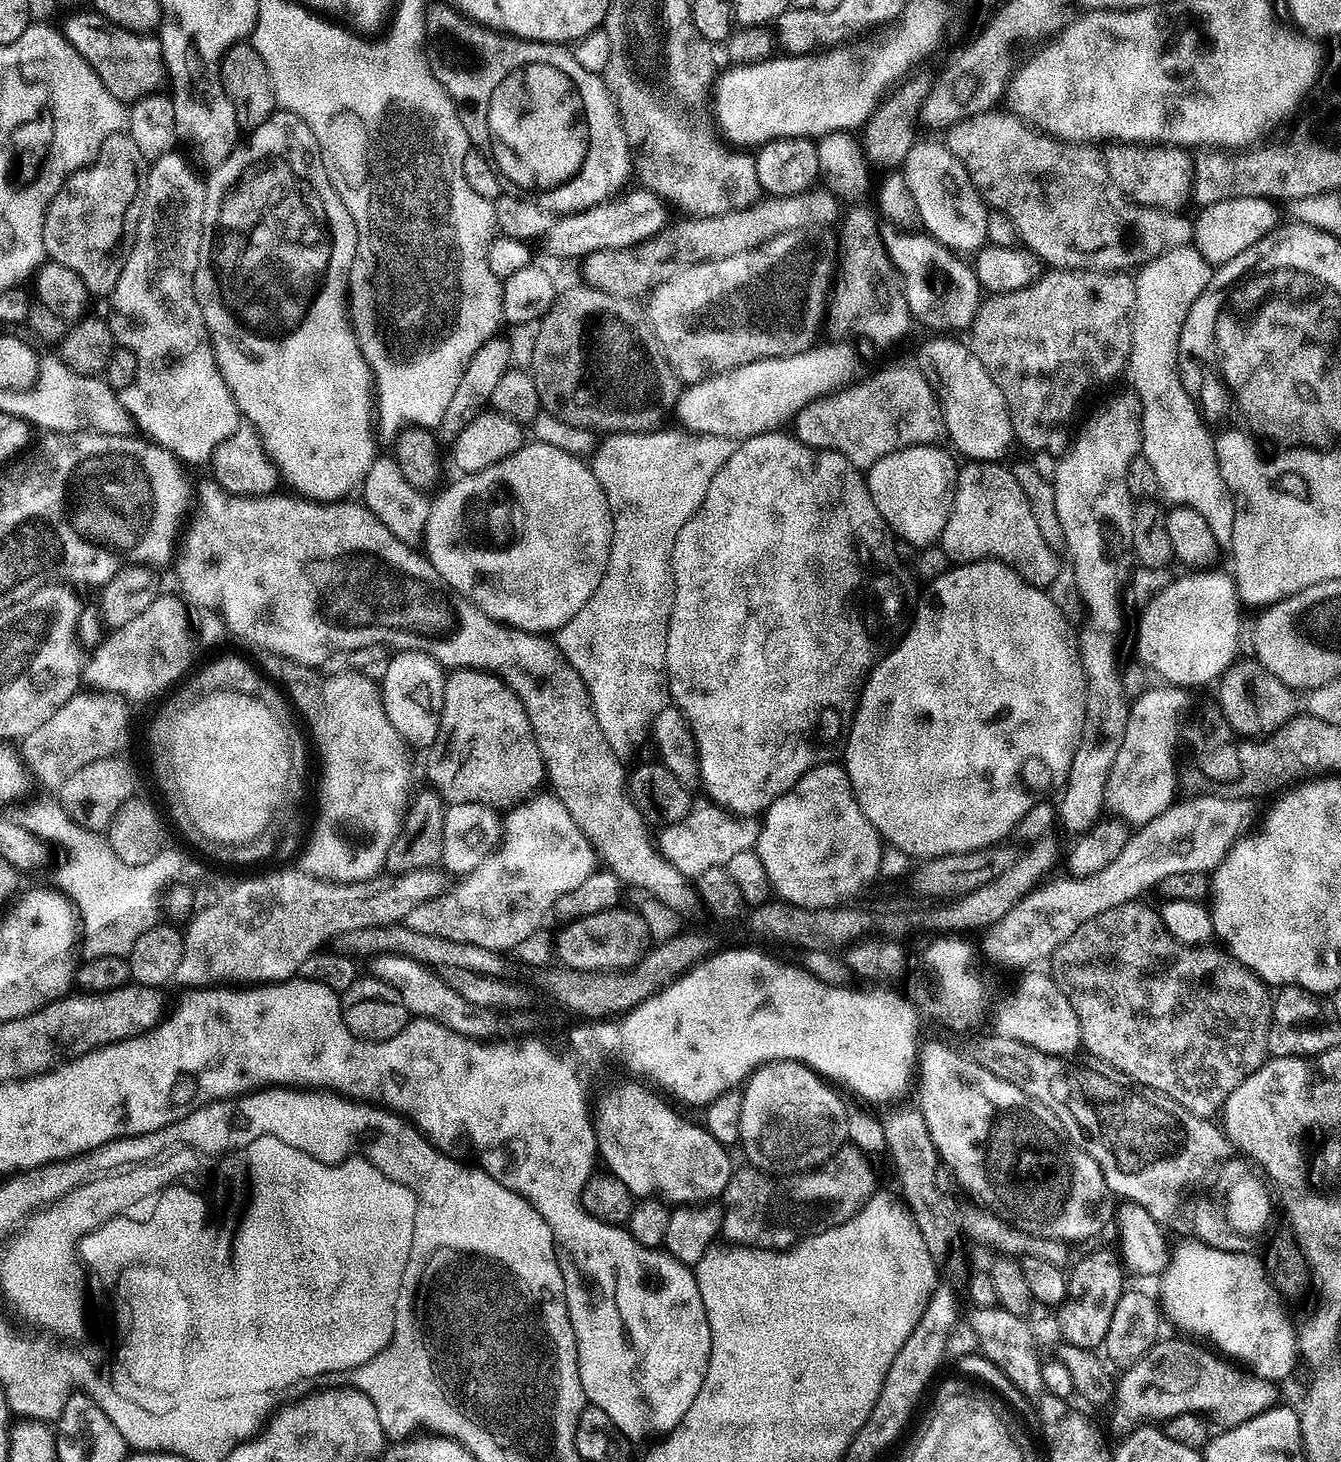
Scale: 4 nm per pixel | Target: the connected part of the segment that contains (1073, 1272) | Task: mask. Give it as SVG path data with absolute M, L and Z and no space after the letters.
M1100 1248L1097 1252L1088 1252L1080 1261L1071 1265L1068 1277L1068 1296L1059 1307L1060 1332L1069 1344L1096 1350L1106 1338L1106 1330L1110 1330L1110 1317L1114 1315L1114 1306L1118 1306L1118 1298L1126 1291L1124 1284L1125 1269L1122 1260L1114 1251Z

